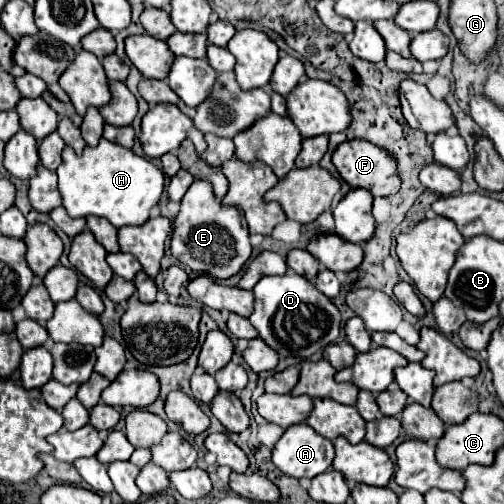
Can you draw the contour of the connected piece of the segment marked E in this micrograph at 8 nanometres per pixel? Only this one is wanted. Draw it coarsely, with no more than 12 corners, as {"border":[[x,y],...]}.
{"border":[[194,180],[172,222],[170,254],[214,280],[252,254],[236,206]]}

